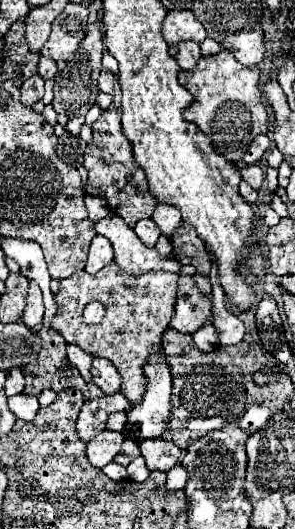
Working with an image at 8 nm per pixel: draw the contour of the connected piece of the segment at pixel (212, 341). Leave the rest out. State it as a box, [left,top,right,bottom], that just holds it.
[194,323,220,351]

